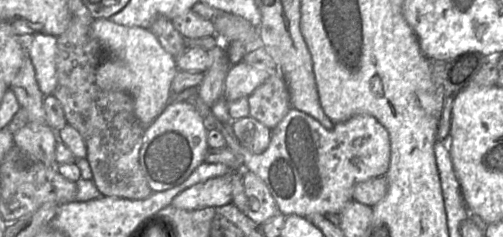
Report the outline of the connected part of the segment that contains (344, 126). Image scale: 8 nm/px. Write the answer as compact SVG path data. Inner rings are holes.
M191 95L190 103L204 120L207 128L216 128L226 139L226 146L239 156L243 169L255 173L268 187L278 211L284 216L307 217L312 214L339 214L352 200L357 183L383 176L390 164L390 136L387 129L373 116L355 115L332 129L325 128L314 117L291 108L271 131L268 148L255 154L241 145L231 123L222 123L214 115L211 106L198 95Z

